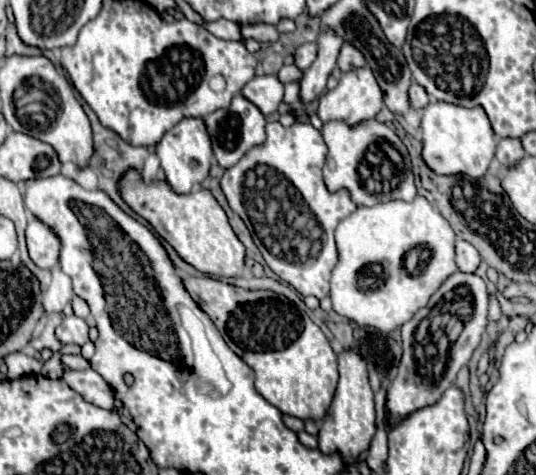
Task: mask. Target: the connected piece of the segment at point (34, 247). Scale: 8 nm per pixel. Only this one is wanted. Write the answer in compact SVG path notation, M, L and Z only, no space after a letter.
M36 218L30 220L26 228L26 242L28 242L28 254L38 268L50 270L58 264L60 242L46 224L42 224Z

